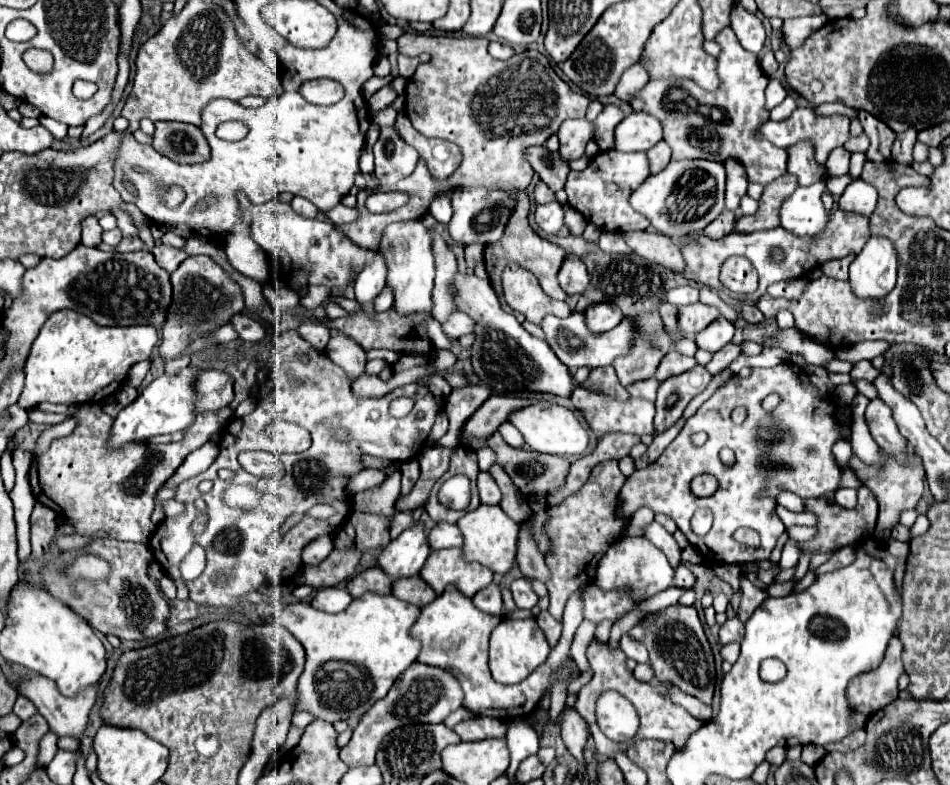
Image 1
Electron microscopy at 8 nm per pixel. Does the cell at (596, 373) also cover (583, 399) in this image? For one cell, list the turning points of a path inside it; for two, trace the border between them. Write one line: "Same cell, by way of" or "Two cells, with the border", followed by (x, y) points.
Two cells, with the border (581, 385), (582, 387), (586, 387), (587, 390), (599, 391), (603, 394), (610, 395), (610, 397), (619, 399), (620, 401), (627, 401), (630, 397)

